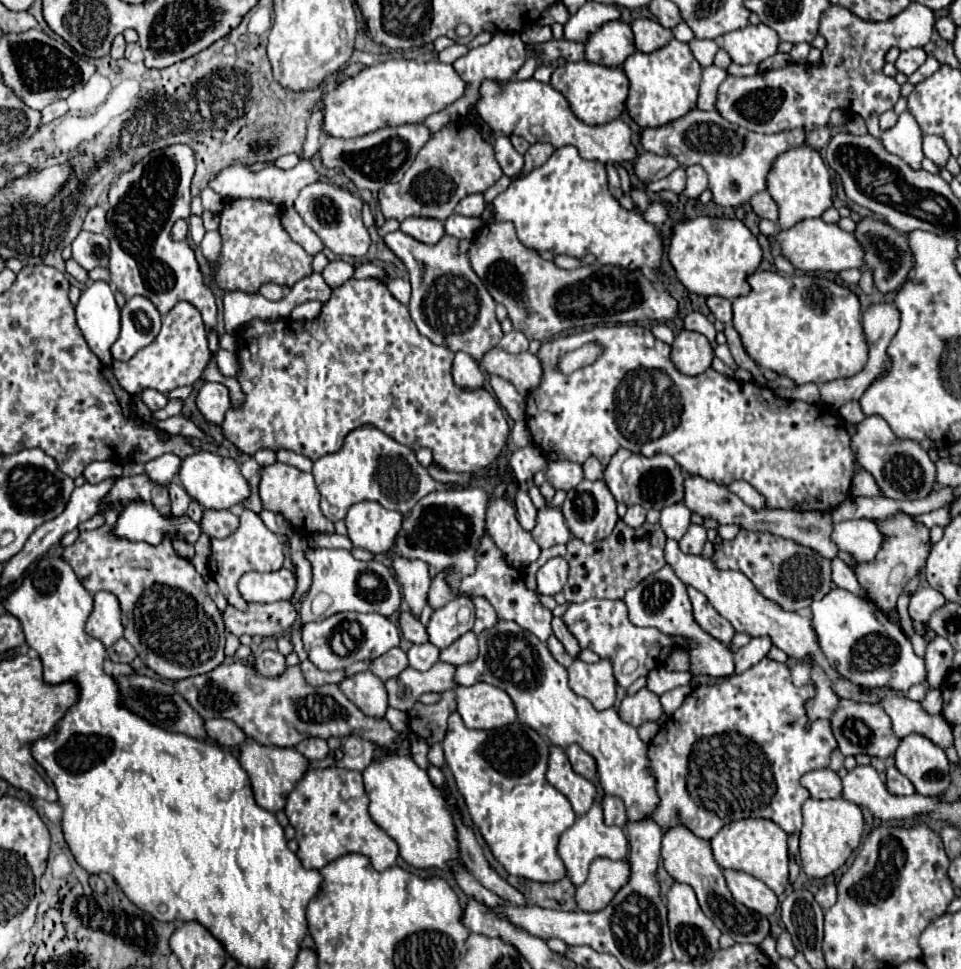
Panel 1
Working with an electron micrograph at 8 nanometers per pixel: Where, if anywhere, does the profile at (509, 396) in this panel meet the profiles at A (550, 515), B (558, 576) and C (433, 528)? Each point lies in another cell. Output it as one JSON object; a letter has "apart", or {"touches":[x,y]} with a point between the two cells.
{"A":"apart","B":"apart","C":"apart"}

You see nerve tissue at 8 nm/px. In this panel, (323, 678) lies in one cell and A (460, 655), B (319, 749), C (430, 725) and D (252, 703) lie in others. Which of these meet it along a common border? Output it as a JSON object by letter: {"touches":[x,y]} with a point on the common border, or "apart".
{"A":"apart","B":"apart","C":"apart","D":{"touches":[313,685]}}

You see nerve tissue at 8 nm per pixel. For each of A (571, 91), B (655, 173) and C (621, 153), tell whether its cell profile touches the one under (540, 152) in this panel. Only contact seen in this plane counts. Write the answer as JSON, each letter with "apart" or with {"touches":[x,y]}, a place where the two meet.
{"A":"apart","B":"apart","C":{"touches":[544,141]}}

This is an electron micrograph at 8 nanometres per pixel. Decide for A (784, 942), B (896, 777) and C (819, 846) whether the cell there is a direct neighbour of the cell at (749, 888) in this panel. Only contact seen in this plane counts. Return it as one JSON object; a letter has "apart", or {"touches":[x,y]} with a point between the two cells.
{"A":"apart","B":"apart","C":"apart"}

